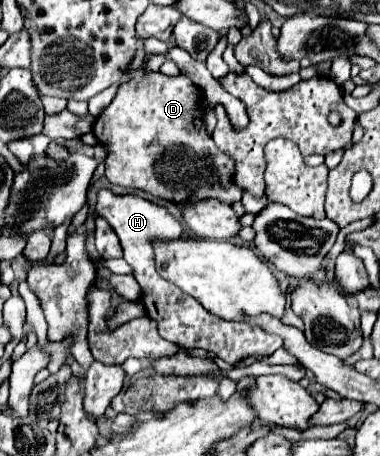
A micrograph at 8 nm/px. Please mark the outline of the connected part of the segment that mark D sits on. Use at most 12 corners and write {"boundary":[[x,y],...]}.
{"boundary":[[182,73],[118,89],[106,179],[176,205],[244,191]]}

